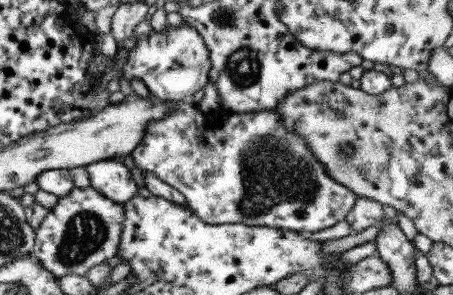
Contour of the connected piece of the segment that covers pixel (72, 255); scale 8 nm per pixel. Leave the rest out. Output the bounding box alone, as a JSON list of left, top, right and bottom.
[32,186,123,279]

